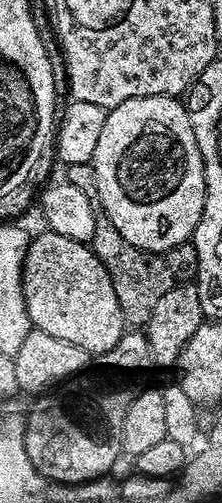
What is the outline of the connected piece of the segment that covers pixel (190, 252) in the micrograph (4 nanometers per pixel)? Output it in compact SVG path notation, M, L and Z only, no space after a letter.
M104 215L95 219L95 235L91 242L93 254L107 267L111 275L111 287L115 287L115 299L119 299L119 311L126 326L144 327L151 319L151 311L159 304L159 298L171 287L192 282L197 275L197 248L191 243L176 245L162 253L149 253L135 247L119 235L115 223Z

